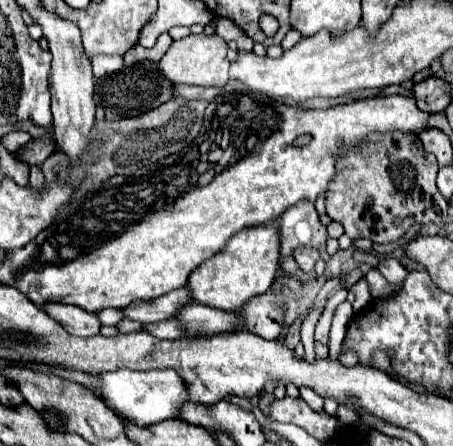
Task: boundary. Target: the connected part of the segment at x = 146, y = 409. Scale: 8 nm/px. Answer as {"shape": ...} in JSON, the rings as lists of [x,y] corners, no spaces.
{"shape":[[[115,370],[107,374],[99,374],[101,378],[101,398],[113,410],[117,410],[127,420],[137,426],[149,426],[167,418],[181,418],[181,408],[189,400],[189,390],[185,386],[185,378],[175,374],[175,370]]]}

